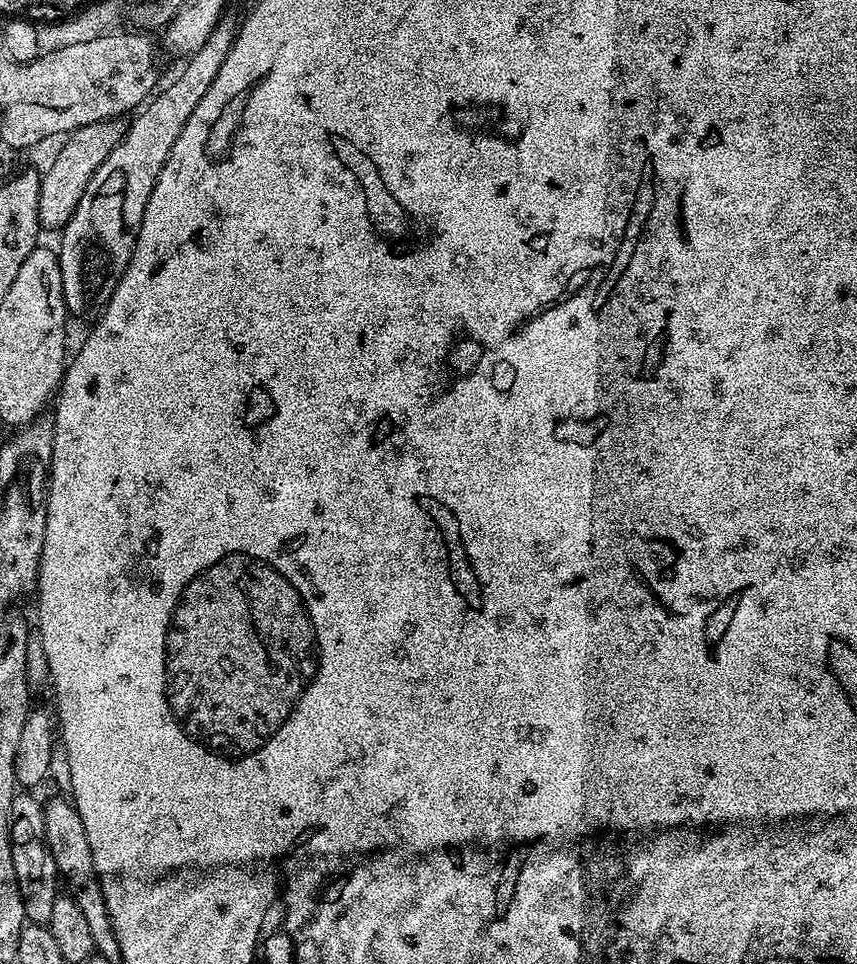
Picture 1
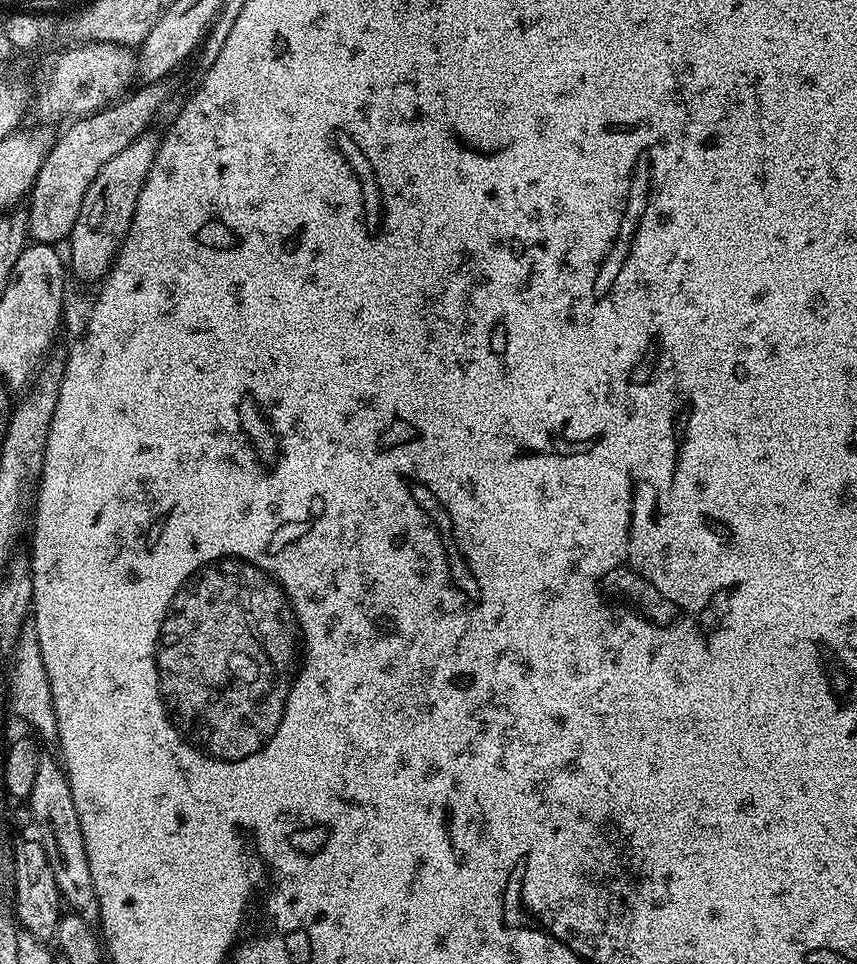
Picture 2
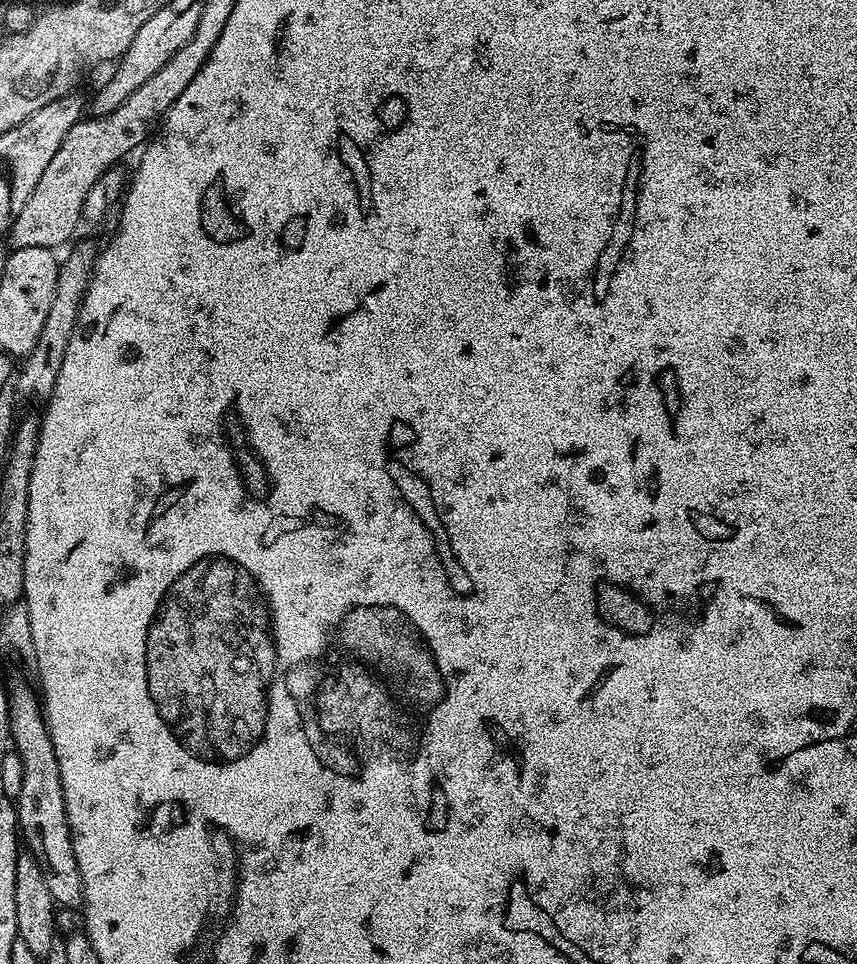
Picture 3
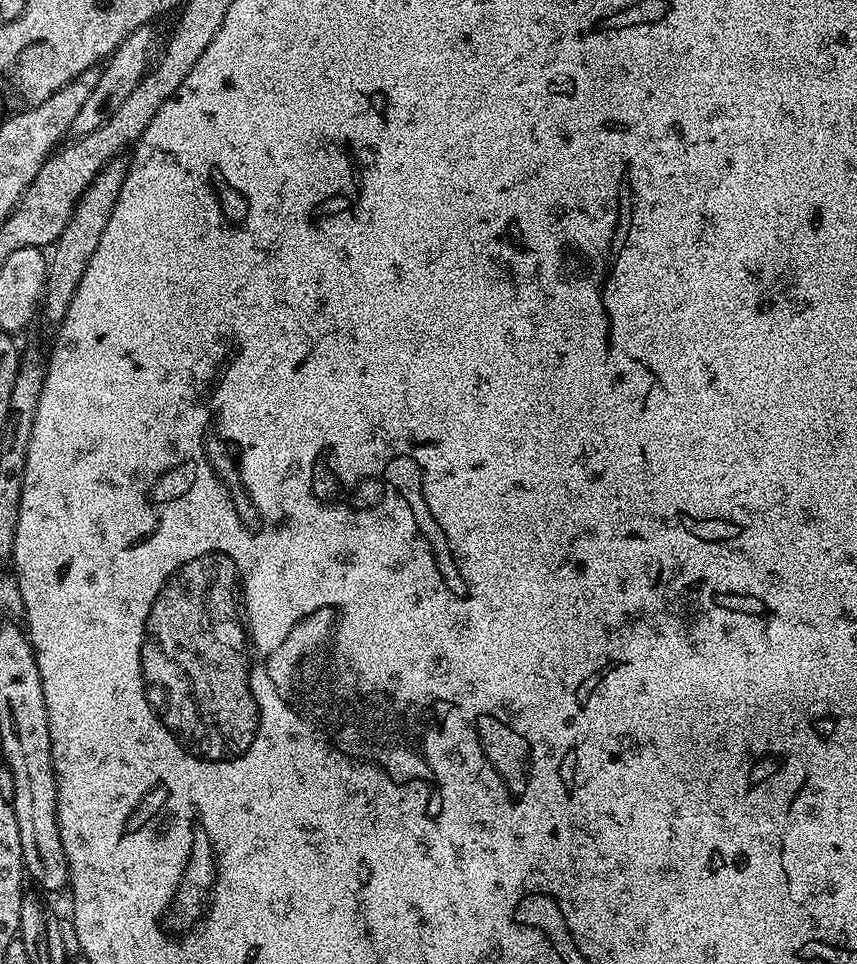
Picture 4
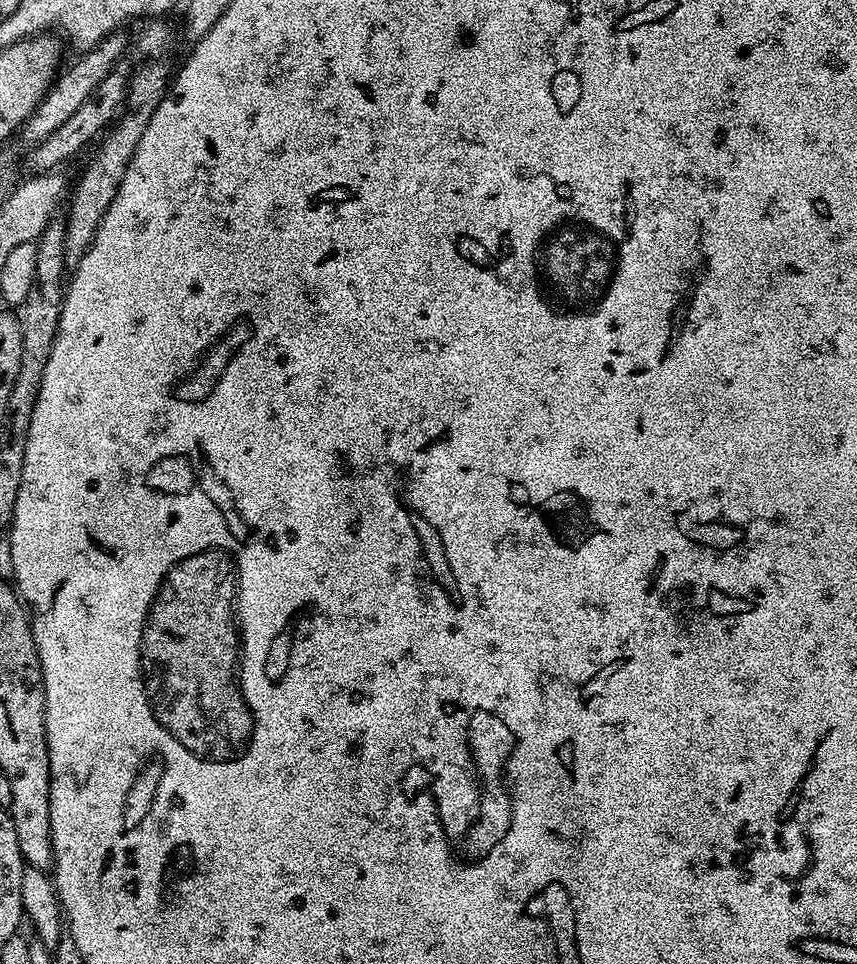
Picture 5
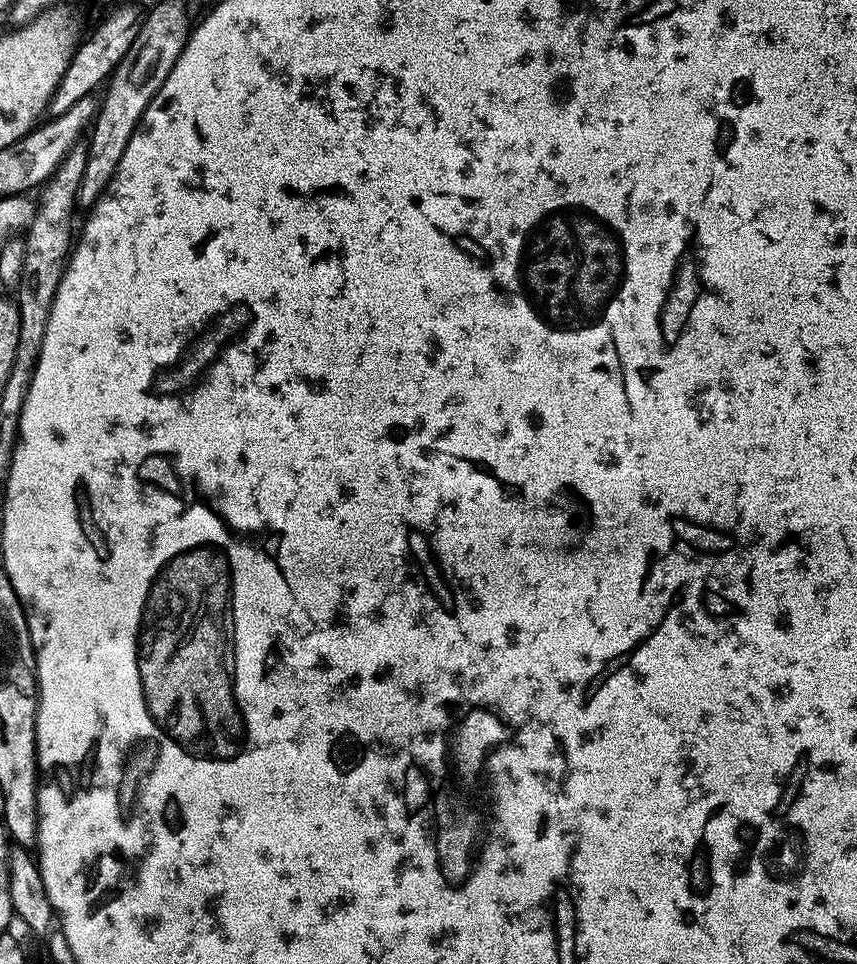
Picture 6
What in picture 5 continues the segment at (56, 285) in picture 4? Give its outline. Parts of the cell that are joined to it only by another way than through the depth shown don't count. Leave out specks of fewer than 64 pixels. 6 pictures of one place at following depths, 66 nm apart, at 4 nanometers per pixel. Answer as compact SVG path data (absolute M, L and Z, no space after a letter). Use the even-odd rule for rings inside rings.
M117 119L103 133L99 143L95 145L95 148L97 147L96 153L93 154L92 161L85 166L84 173L81 174L80 181L76 184L76 189L73 192L71 189L70 198L72 194L72 201L68 204L68 216L66 215L64 220L64 229L66 230L64 259L69 265L75 266L86 254L86 250L102 222L104 211L108 209L110 202L114 202L114 194L118 194L118 186L136 153L138 138L142 134L144 126L143 119Z

